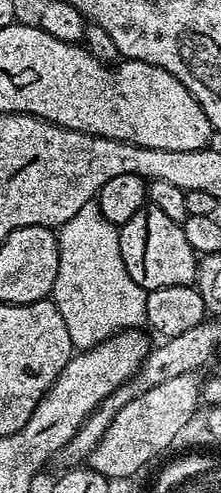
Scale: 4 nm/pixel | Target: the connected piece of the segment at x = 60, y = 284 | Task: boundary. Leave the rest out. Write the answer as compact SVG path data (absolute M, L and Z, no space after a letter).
M97 201L84 204L84 208L80 208L80 212L76 212L76 216L72 216L72 220L68 220L57 231L59 271L56 272L52 301L60 316L64 316L64 324L68 324L68 336L75 351L91 350L119 330L133 330L145 323L147 291L140 284L136 284L136 280L128 276L128 268L124 268L118 232L119 227L112 225L102 215Z

